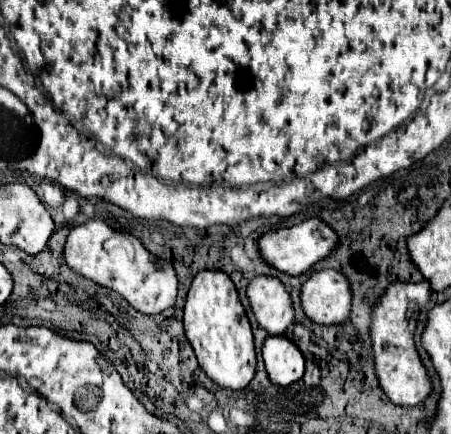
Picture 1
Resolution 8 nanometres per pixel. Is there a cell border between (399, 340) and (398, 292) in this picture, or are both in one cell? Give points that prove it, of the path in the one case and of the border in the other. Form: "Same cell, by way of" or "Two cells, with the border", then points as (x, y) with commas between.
Same cell, by way of (399, 316)

